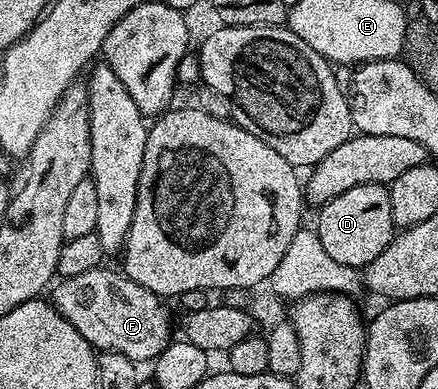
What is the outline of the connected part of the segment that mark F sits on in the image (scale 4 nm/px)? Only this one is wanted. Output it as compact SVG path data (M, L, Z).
M102 266L95 270L87 270L87 274L75 274L75 278L64 278L60 282L54 283L51 288L51 303L56 308L59 315L67 318L79 334L98 353L114 352L123 354L123 358L131 358L133 363L141 366L143 362L152 362L157 359L159 354L174 339L173 316L169 313L169 308L162 297L157 296L151 290L139 286L130 276L125 275L124 271L117 270L112 272L108 266Z

